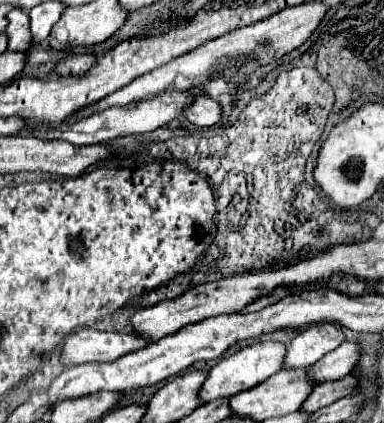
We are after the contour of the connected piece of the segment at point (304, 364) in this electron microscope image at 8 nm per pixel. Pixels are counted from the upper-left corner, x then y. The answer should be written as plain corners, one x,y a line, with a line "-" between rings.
334,322
312,324
302,330
288,346
284,368
308,368
324,354
338,348
344,340
346,336
342,326
336,326

